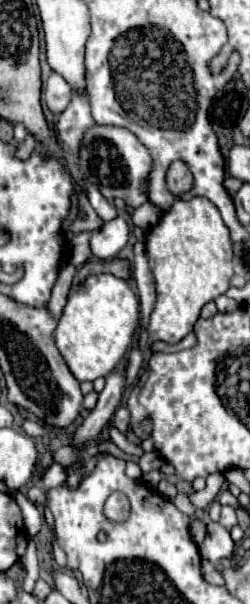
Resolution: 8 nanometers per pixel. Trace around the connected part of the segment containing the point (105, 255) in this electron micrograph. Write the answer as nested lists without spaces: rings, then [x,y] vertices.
[[[123,217],[103,223],[101,229],[91,233],[91,251],[99,259],[113,259],[129,241],[129,225]]]

